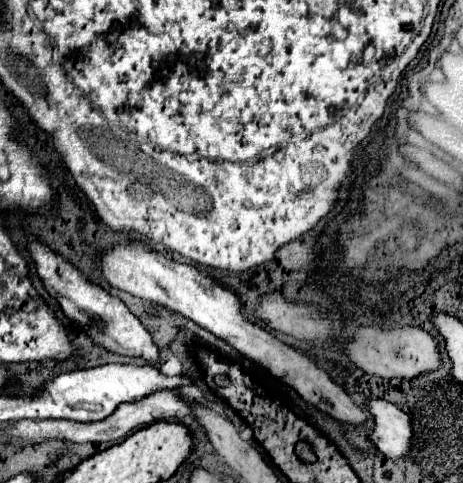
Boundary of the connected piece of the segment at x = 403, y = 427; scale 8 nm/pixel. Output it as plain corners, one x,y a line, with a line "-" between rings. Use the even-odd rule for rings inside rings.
386,400
366,402
368,410
374,414
374,430
370,434
376,448
390,460
406,460
412,450
412,420
406,412

